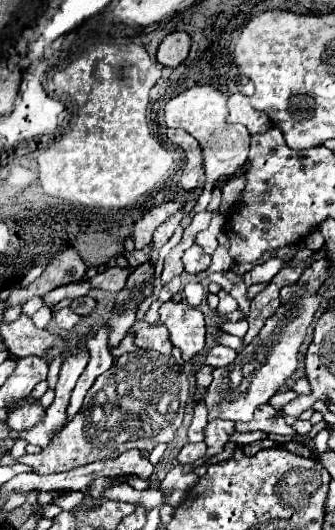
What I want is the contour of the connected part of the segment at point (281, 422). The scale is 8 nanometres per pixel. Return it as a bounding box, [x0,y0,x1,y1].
[235,403,295,435]

